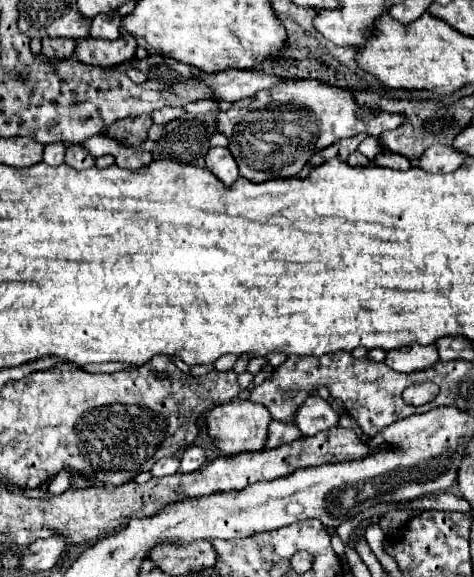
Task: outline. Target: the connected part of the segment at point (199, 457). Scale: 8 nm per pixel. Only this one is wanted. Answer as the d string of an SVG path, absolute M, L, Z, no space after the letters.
M188 446L182 454L179 471L189 473L200 469L206 462L206 452L200 446Z

